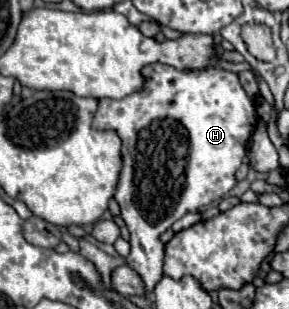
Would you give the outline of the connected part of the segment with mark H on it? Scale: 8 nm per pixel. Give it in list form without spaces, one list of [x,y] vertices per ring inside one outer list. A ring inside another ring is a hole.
[[[154,63],[142,69],[144,87],[124,99],[98,99],[94,129],[110,129],[122,139],[122,169],[116,183],[114,199],[120,205],[120,215],[130,231],[132,251],[126,257],[128,265],[144,279],[148,293],[162,277],[164,243],[160,241],[174,221],[186,213],[196,213],[212,201],[220,201],[236,185],[236,171],[246,157],[246,145],[256,125],[256,103],[242,89],[238,75],[220,67],[178,71],[170,65]]]

